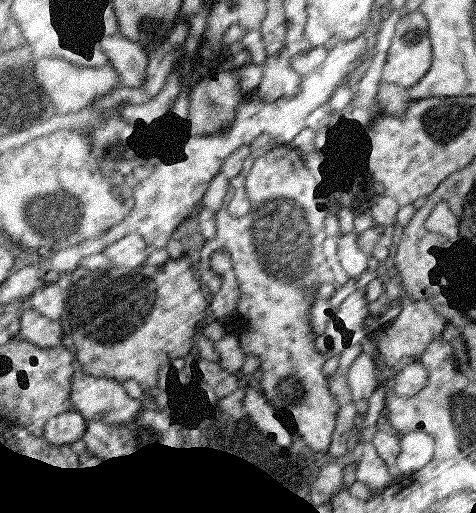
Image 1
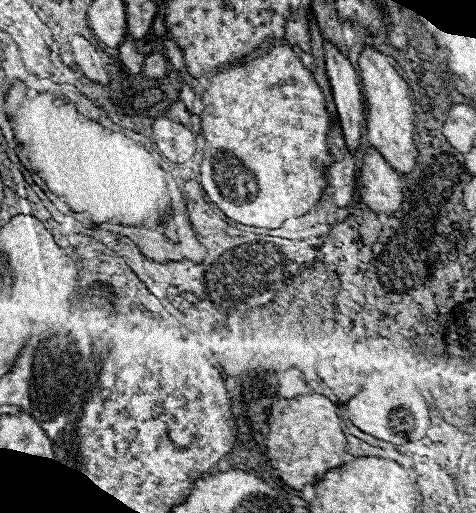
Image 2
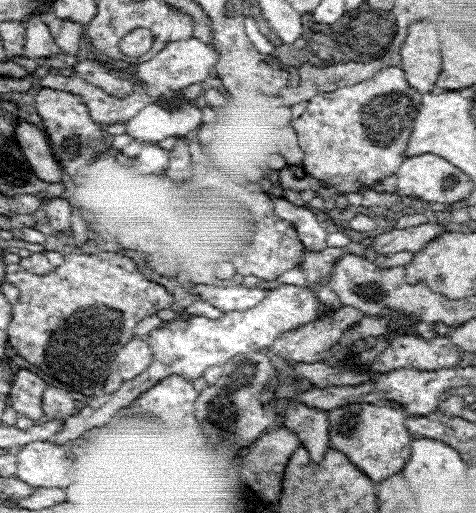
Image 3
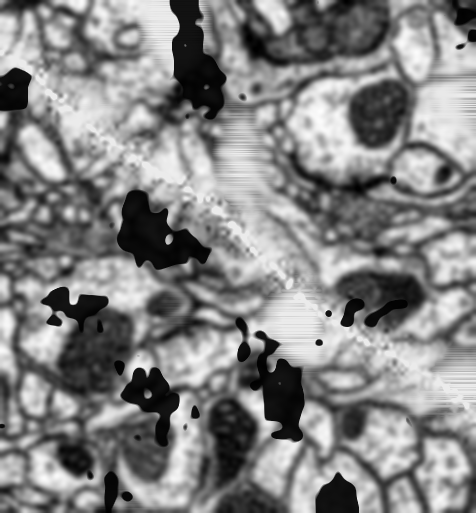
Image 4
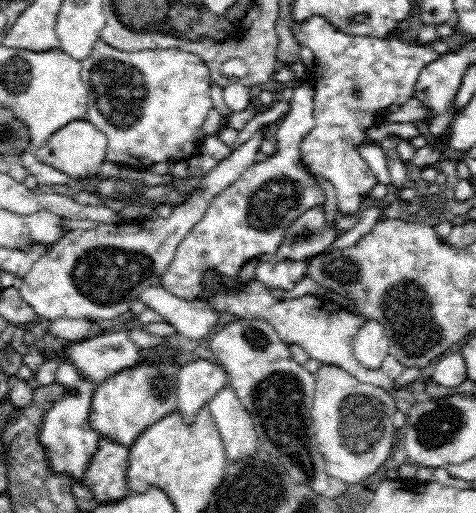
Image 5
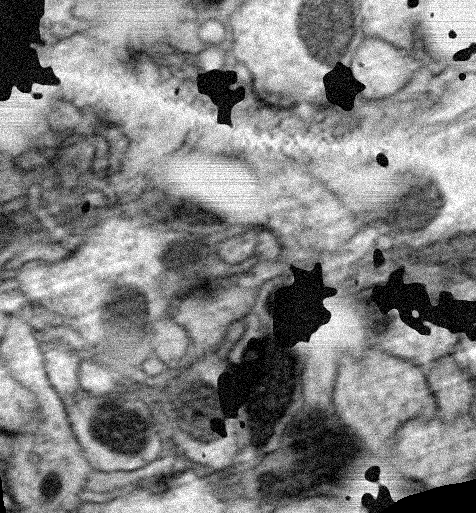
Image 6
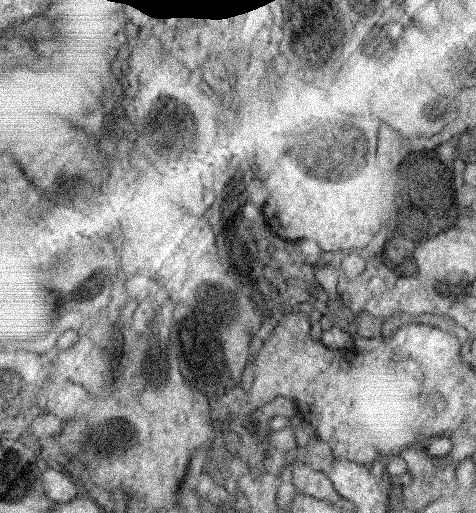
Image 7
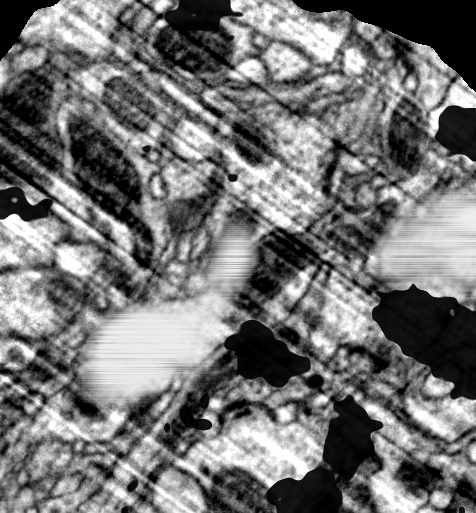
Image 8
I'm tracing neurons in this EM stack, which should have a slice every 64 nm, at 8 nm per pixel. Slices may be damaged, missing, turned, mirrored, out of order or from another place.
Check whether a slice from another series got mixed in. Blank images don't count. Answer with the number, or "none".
2

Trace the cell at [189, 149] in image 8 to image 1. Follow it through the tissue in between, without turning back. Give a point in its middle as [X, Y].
[129, 251]

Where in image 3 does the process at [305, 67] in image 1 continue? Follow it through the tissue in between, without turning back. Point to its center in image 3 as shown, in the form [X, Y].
[402, 259]

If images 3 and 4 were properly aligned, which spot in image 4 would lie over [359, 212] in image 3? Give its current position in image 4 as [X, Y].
[351, 207]

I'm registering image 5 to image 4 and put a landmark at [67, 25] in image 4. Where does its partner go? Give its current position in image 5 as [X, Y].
[429, 4]

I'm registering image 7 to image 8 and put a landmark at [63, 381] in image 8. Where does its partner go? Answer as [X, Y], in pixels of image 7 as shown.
[140, 121]

